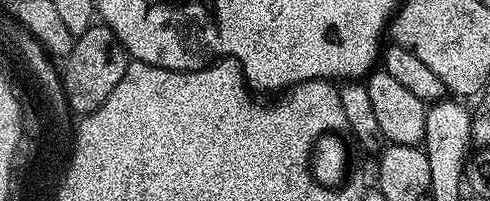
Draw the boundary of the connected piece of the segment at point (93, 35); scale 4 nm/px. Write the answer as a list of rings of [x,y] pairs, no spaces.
[[[95,25],[77,36],[72,53],[66,58],[60,71],[71,112],[75,116],[85,117],[100,109],[100,105],[104,105],[104,101],[112,97],[112,89],[120,85],[120,77],[124,77],[127,66],[127,53],[110,27]]]

